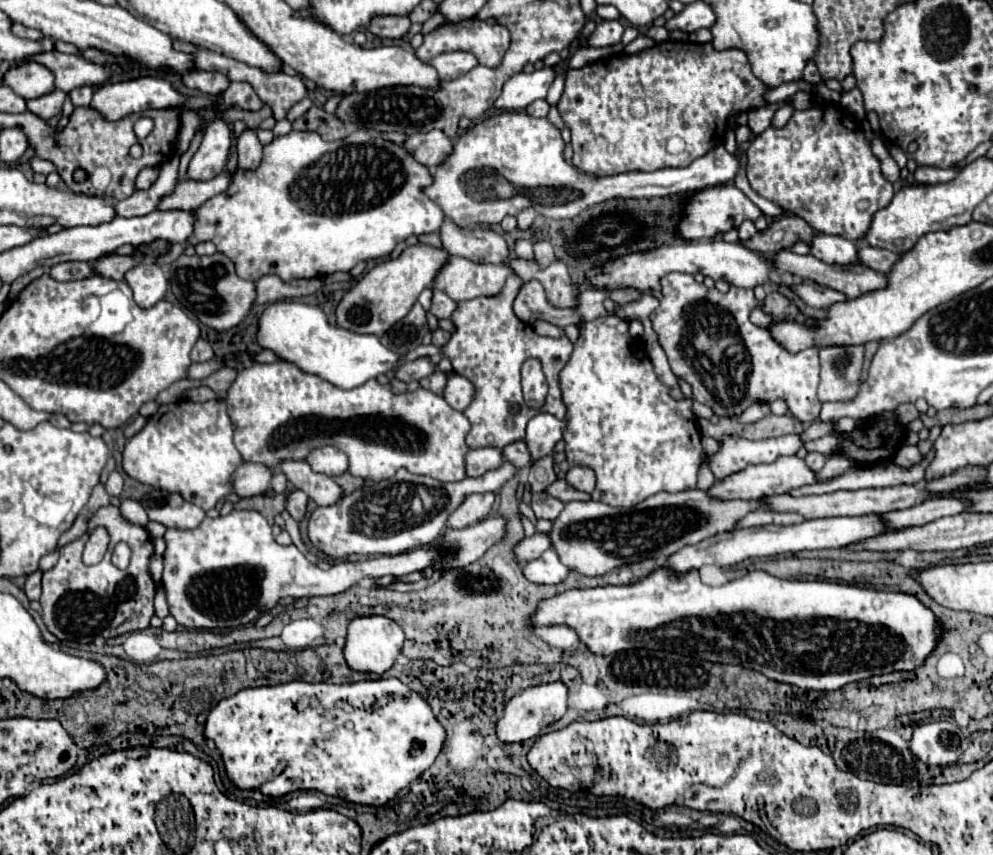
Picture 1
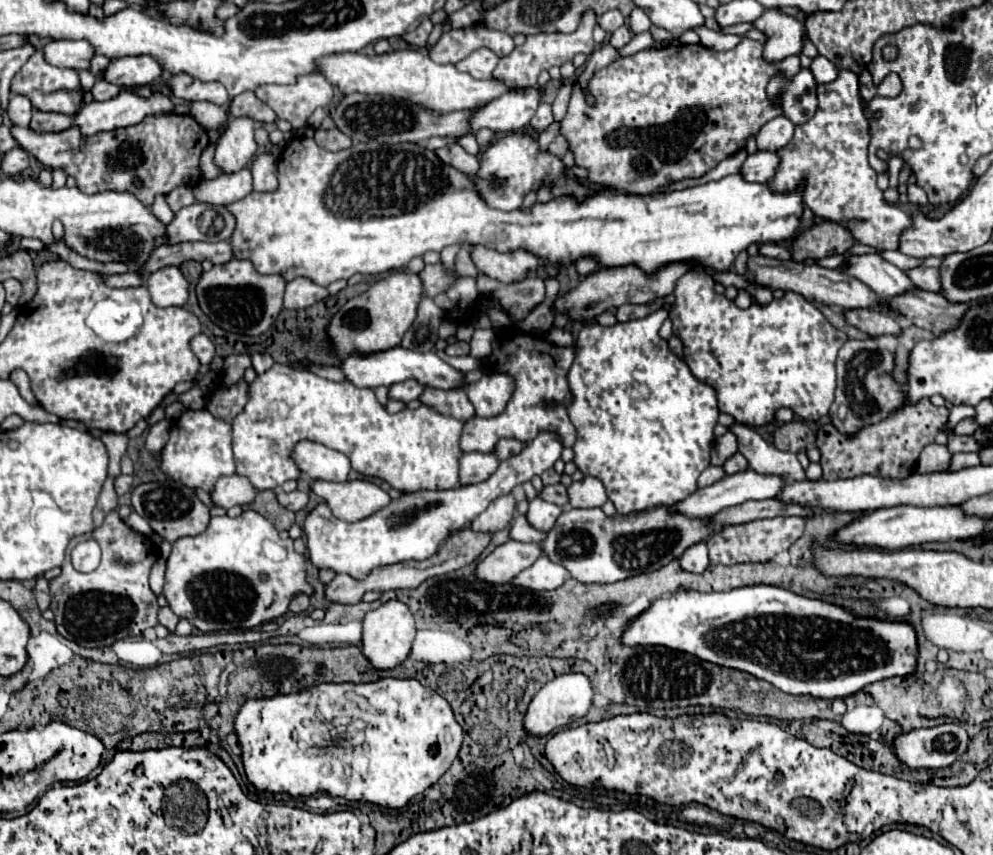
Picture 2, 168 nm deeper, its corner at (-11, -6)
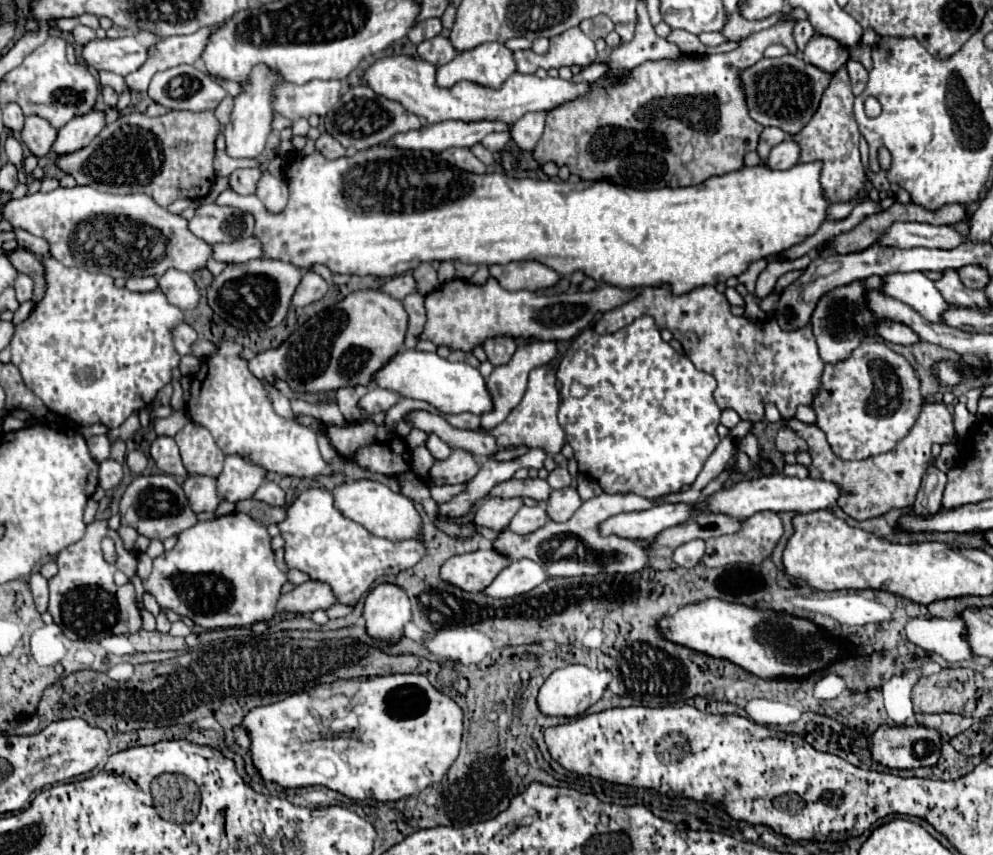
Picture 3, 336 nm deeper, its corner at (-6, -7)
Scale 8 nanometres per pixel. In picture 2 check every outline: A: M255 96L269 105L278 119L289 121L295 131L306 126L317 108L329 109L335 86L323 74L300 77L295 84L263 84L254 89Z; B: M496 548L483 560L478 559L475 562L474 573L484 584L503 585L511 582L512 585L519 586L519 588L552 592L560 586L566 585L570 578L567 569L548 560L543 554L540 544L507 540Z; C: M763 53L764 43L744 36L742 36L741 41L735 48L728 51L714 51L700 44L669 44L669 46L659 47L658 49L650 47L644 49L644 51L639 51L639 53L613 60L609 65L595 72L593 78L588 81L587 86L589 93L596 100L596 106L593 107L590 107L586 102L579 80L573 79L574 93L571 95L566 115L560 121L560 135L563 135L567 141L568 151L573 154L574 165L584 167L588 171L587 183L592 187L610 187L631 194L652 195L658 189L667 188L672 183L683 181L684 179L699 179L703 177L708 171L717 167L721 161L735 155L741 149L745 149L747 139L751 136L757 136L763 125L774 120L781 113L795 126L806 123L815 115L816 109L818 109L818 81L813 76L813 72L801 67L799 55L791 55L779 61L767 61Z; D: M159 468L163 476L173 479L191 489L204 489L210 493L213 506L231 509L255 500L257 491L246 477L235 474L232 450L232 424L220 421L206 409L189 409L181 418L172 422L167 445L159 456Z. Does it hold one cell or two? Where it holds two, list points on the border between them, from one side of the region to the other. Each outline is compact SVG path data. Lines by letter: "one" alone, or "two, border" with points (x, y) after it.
A: one
B: two, border (542, 554), (525, 568), (509, 581)
C: two, border (801, 67), (790, 77), (779, 70), (765, 85), (767, 98), (773, 101), (781, 112)
D: two, border (234, 474), (221, 476), (214, 483), (210, 492)

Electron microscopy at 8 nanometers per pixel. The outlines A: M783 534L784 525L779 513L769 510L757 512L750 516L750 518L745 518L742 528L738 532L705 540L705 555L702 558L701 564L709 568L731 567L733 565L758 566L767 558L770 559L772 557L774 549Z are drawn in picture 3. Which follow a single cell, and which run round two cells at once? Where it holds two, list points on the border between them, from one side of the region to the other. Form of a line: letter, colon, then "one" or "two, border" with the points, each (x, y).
A: one

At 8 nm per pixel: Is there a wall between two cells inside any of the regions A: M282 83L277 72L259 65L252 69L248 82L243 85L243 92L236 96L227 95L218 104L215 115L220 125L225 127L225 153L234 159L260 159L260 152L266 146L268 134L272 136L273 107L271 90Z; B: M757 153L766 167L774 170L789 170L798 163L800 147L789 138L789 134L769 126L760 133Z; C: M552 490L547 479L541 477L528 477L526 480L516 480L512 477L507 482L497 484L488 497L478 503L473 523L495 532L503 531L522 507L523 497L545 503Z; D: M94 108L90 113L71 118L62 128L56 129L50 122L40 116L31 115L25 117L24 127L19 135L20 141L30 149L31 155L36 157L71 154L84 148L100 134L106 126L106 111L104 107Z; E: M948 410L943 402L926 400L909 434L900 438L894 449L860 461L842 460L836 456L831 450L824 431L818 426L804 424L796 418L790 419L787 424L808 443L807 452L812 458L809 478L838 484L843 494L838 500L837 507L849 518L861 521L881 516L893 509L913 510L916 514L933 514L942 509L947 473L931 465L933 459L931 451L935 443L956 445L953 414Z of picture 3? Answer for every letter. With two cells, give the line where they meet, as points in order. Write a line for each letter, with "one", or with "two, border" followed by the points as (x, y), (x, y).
A: two, border (235, 97), (233, 99), (233, 108), (225, 127)
B: two, border (788, 137), (779, 142), (767, 154), (764, 163)
C: two, border (488, 497), (518, 496), (521, 499)
D: two, border (58, 129), (55, 140), (51, 145), (52, 155)
E: two, border (930, 464), (921, 476), (921, 483), (911, 507), (912, 509)

